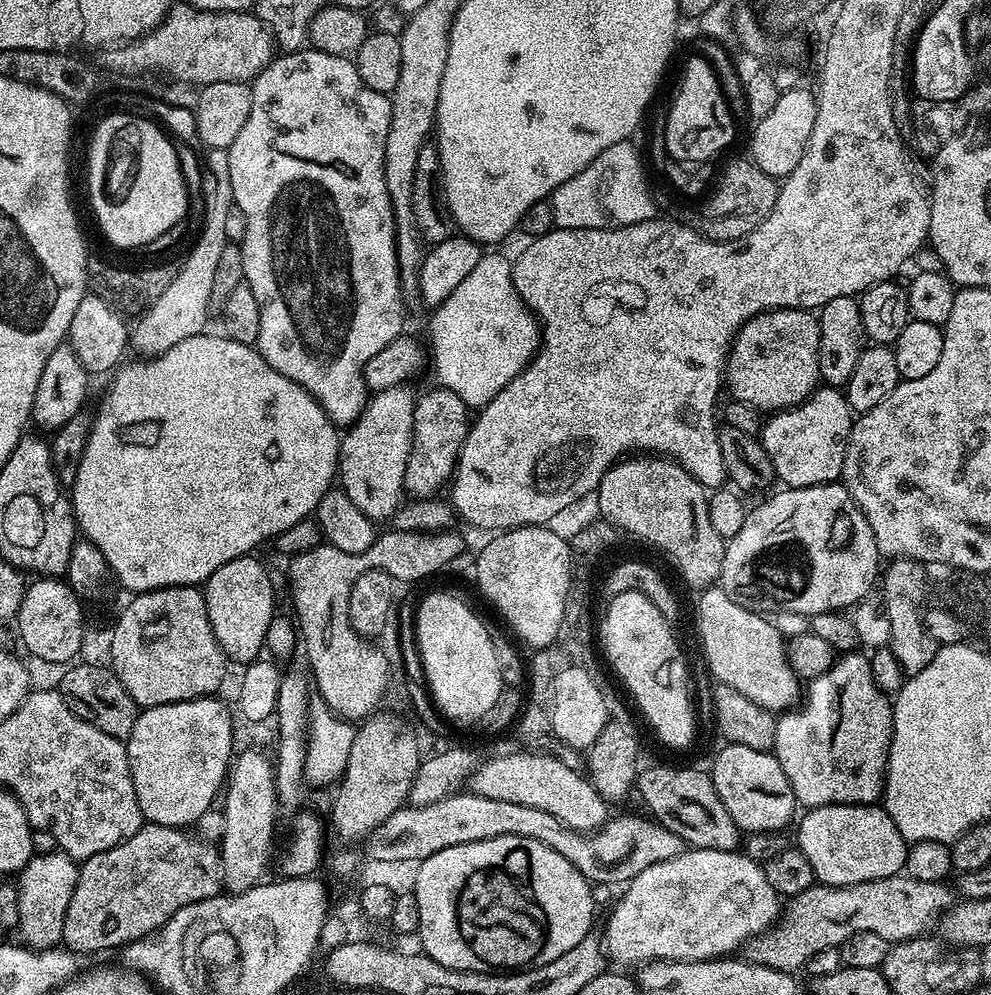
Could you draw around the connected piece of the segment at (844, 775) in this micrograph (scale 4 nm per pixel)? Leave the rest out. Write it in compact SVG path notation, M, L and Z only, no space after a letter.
M853 650L847 654L841 655L836 663L832 665L829 672L823 672L816 676L807 685L806 691L802 696L802 705L793 707L785 711L776 721L776 747L774 755L785 771L786 778L793 788L793 794L796 796L797 805L805 809L826 806L827 804L876 804L884 795L884 778L888 771L888 747L894 738L892 732L892 712L894 713L894 704L891 699L888 700L880 693L880 688L876 685L876 680L872 677L872 664L863 656L863 651Z

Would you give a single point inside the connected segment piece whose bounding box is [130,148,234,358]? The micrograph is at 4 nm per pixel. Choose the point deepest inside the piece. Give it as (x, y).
(180, 312)

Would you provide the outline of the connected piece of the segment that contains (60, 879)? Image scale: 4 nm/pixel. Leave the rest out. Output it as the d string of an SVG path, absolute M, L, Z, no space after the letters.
M59 850L41 856L33 855L31 862L18 873L18 931L21 936L19 939L27 947L39 950L54 948L61 943L66 906L70 906L70 894L74 894L79 873L77 861L71 860L65 852Z

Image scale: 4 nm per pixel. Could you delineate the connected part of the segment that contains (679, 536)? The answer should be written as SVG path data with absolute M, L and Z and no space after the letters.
M632 454L617 460L606 470L594 493L594 501L600 507L599 515L603 519L619 528L621 533L628 535L629 532L630 535L661 548L672 559L673 566L680 571L681 578L695 590L713 587L719 581L724 561L726 542L710 523L708 497L709 493L704 485L696 481L681 464L659 454Z

